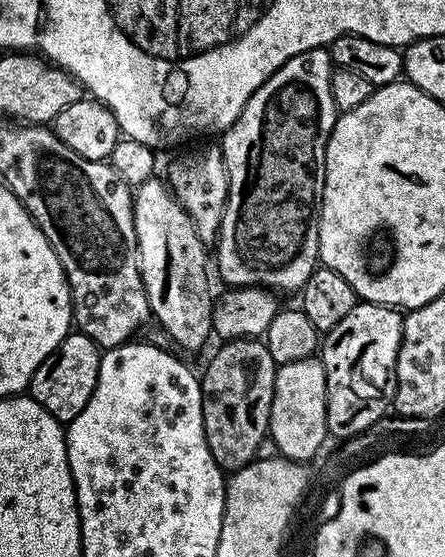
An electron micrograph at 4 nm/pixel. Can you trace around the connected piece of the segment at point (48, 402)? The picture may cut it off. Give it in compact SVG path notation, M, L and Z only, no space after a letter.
M72 330L62 339L60 346L56 346L56 350L52 350L52 354L48 354L44 362L40 362L36 374L32 374L30 379L28 394L33 400L40 402L40 406L44 406L44 410L48 410L52 418L59 420L63 426L70 425L76 414L80 414L80 410L88 406L92 390L96 390L102 353L103 349L99 348L95 340L88 338L83 332Z

